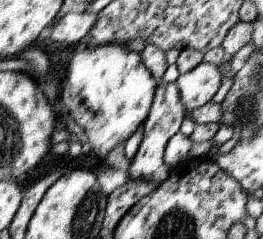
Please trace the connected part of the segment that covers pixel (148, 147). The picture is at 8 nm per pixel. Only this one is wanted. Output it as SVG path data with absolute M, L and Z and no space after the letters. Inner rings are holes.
M158 81L151 109L144 122L143 139L134 158L130 161L128 168L130 179L144 179L144 181L162 183L169 176L171 168L164 161L163 153L168 140L179 132L180 125L185 118L184 111L185 105L182 105L182 101L180 101L180 93L178 93L176 82L163 83Z

